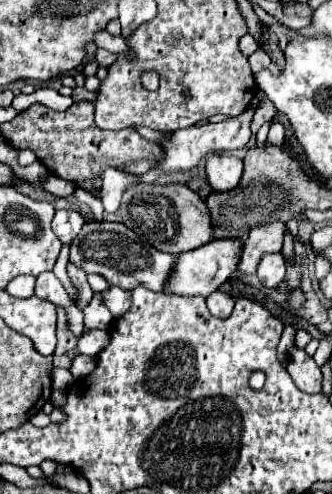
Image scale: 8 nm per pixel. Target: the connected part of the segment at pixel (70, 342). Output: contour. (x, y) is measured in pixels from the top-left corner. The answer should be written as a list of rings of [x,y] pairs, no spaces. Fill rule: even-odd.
[[[58,307],[58,327],[56,327],[56,337],[58,337],[58,347],[56,347],[54,355],[64,355],[64,353],[74,351],[78,337],[72,335],[72,333],[68,331],[68,317],[66,317],[64,307]]]

